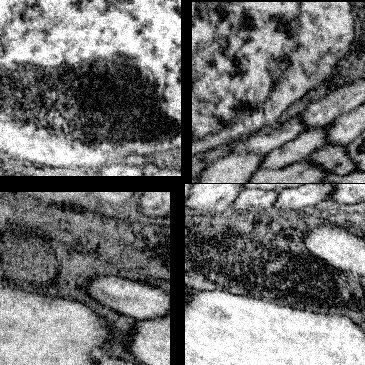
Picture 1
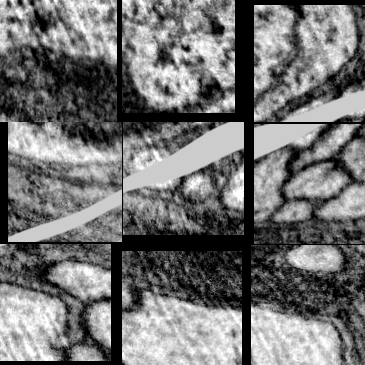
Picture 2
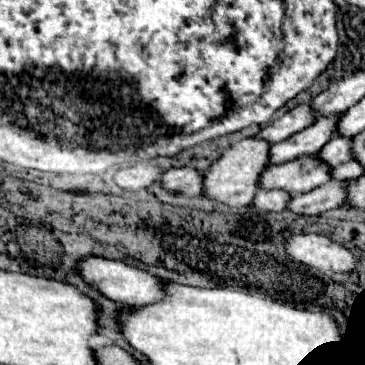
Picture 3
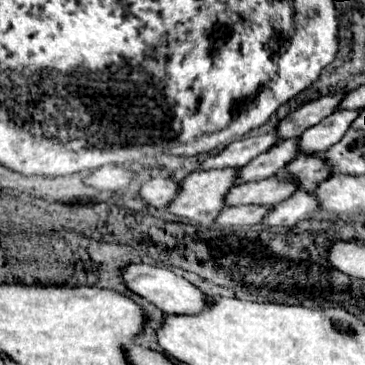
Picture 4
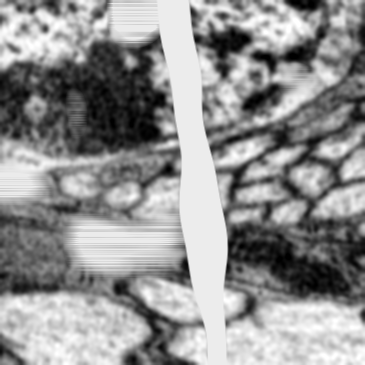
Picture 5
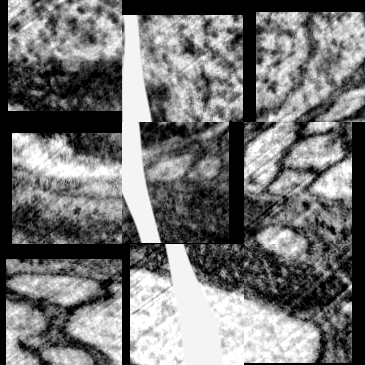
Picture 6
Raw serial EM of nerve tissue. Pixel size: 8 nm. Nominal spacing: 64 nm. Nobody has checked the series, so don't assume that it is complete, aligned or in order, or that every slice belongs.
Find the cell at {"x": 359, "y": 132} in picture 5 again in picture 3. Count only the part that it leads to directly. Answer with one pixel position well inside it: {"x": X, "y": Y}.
{"x": 359, "y": 118}

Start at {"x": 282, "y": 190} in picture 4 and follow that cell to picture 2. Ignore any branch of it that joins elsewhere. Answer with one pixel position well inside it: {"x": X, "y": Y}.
{"x": 323, "y": 182}

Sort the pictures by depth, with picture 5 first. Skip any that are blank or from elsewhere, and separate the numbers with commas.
5, 4, 1, 3, 2, 6

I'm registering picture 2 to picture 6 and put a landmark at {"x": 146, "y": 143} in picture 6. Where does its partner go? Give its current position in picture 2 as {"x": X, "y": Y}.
{"x": 138, "y": 130}

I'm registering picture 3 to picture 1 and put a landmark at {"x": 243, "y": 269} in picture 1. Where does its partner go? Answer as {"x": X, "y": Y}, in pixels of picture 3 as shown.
{"x": 245, "y": 272}

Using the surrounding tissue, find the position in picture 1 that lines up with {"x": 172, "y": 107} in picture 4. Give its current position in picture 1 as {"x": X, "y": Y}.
{"x": 163, "y": 97}

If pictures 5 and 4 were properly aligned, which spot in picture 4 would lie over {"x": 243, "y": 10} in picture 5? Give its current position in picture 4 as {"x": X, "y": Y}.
{"x": 229, "y": 2}

